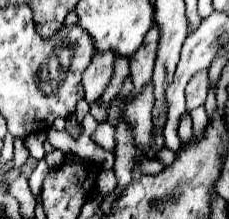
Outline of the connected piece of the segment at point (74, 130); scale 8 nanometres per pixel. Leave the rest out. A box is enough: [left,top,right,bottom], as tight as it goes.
[65,113,83,139]

